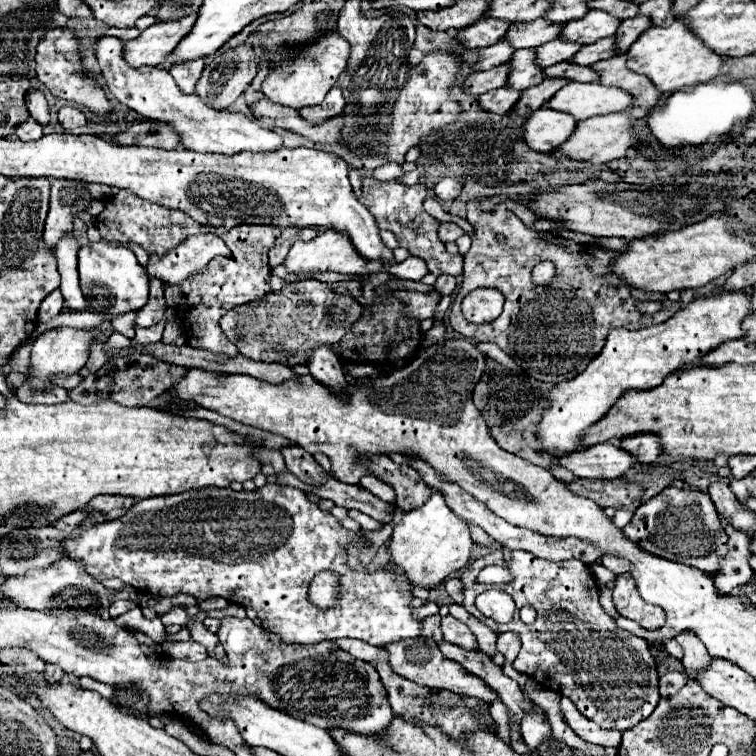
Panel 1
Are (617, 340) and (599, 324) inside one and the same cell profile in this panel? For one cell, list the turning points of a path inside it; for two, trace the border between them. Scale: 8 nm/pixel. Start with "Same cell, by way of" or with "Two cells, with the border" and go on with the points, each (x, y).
Two cells, with the border (551, 386), (572, 380), (578, 373), (583, 372), (589, 365), (589, 362), (601, 352), (612, 329), (644, 329), (644, 327), (652, 326)

